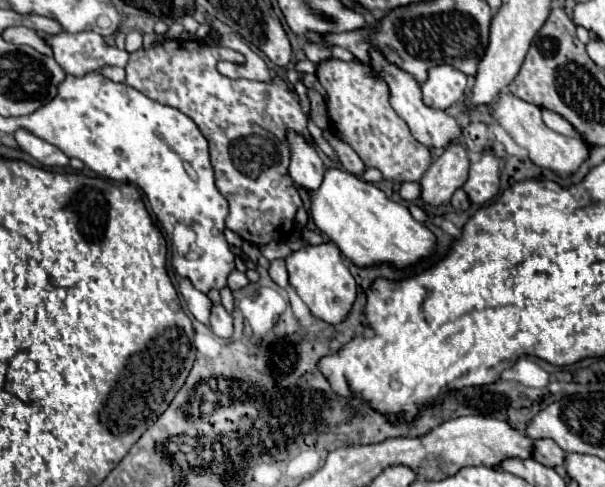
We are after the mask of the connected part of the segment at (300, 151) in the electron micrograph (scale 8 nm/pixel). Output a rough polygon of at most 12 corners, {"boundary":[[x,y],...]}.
{"boundary":[[290,132],[290,176],[302,192],[314,192],[324,180],[316,150]]}

